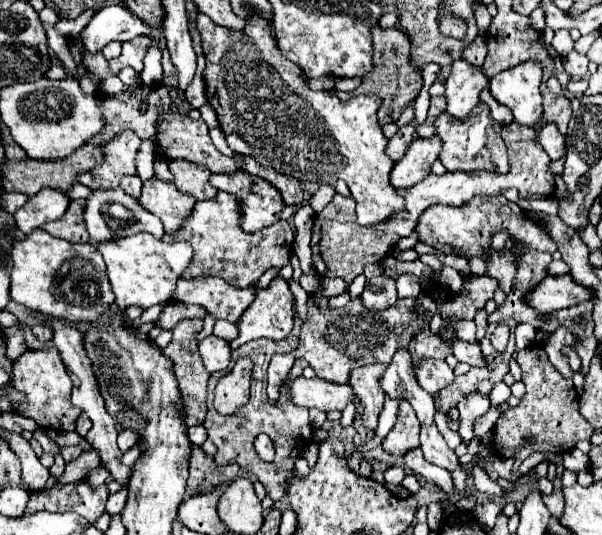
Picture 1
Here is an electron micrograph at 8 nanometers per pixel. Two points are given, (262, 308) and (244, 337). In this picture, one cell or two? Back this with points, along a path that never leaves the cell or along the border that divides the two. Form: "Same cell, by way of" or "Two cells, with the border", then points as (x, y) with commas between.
Same cell, by way of (251, 330)

